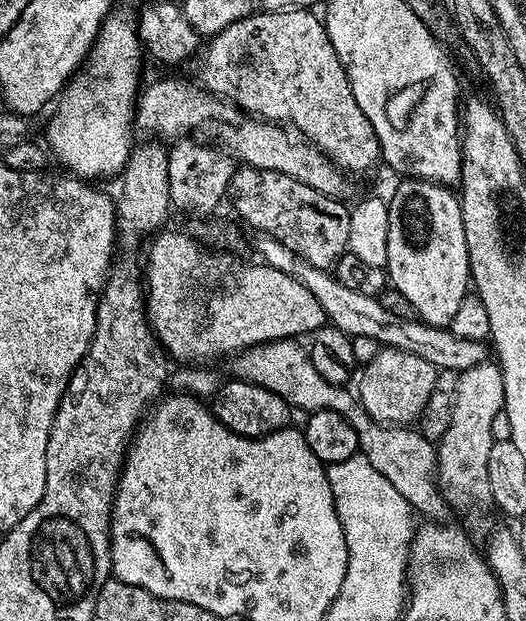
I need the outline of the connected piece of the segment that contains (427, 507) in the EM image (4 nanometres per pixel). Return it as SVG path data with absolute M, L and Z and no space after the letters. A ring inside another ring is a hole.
M283 338L280 341L264 342L261 346L251 346L247 350L241 351L232 359L233 378L243 378L247 382L254 382L263 388L267 388L271 392L275 392L279 396L283 396L283 400L287 400L290 407L297 406L304 412L312 412L315 410L334 410L339 412L351 424L351 428L355 428L357 433L357 444L359 452L367 460L371 460L379 472L383 472L383 476L387 476L387 480L391 480L391 484L395 484L395 488L401 495L407 499L409 505L413 507L418 515L421 514L437 514L441 509L447 506L444 494L441 493L441 487L437 481L437 448L434 443L429 442L420 429L410 428L405 424L390 424L387 422L376 422L364 408L352 389L345 386L336 386L327 380L323 380L323 376L319 376L319 372L315 372L315 364L309 358L309 351L304 345L300 346L300 341Z

